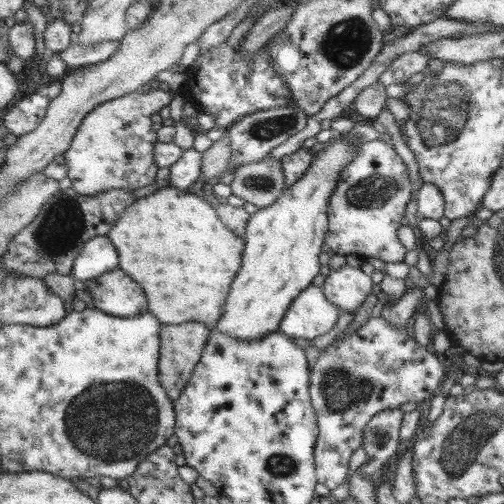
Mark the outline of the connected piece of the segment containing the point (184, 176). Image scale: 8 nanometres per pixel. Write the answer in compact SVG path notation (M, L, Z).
M194 148L183 149L182 156L170 167L170 187L187 191L203 177L202 153Z

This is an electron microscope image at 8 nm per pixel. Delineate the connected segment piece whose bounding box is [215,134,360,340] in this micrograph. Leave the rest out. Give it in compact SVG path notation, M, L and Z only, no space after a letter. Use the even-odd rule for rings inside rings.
M346 134L320 152L316 152L314 160L310 162L310 170L302 178L295 180L290 188L285 188L274 204L258 209L256 213L250 215L246 225L242 266L226 296L224 316L216 323L215 328L218 332L236 340L254 340L279 330L280 322L290 308L292 300L312 285L312 280L320 273L319 255L322 245L325 244L324 236L328 231L328 212L326 212L328 199L338 183L340 169L352 159L352 153L358 143L360 143L358 136Z

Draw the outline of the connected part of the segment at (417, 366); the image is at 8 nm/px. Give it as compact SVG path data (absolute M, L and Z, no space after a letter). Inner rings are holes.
M370 317L355 332L340 332L322 352L310 370L310 400L316 412L318 437L314 450L315 476L318 483L325 484L330 490L344 483L350 476L349 461L356 450L362 447L366 424L375 414L386 409L399 409L406 402L419 403L436 396L440 382L446 376L448 367L460 359L454 351L443 359L433 350L424 348L411 335L411 326L398 327L384 317Z

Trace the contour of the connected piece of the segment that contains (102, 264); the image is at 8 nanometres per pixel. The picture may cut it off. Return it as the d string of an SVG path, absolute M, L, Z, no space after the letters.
M107 236L89 239L78 251L71 270L80 282L90 282L94 277L115 270L118 266L118 251Z

